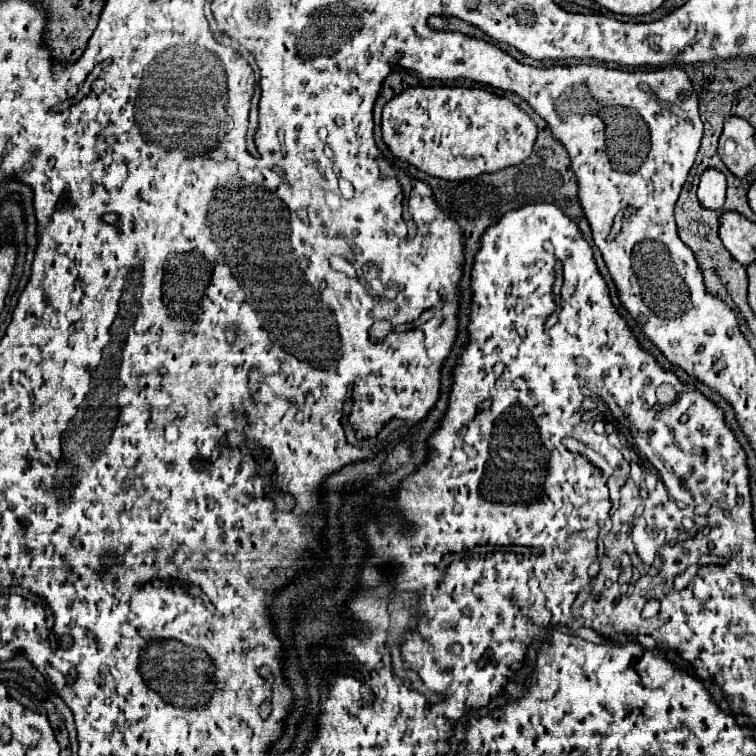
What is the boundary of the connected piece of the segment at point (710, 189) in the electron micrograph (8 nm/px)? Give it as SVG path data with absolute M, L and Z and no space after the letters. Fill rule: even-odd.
M706 170L700 176L698 200L706 210L720 210L726 202L726 178L718 170Z

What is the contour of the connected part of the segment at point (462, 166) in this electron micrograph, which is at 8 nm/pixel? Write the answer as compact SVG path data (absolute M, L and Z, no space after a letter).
M408 88L382 110L382 138L392 156L442 180L464 180L520 164L530 156L536 124L508 98L482 88Z

